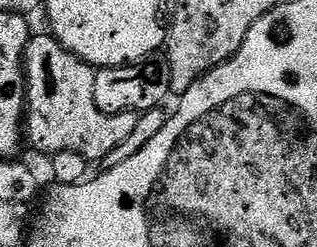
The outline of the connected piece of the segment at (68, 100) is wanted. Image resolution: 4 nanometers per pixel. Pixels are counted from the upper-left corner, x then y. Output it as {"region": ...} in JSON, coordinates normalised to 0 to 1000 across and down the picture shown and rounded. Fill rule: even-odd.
{"region":[[[104,134],[76,202],[76,328],[82,336],[82,474],[69,514],[73,555],[126,623],[161,632],[183,615],[246,615],[246,632],[274,640],[281,660],[312,660],[322,632],[341,632],[423,534],[442,462],[401,445],[382,462],[338,462],[297,421],[297,324],[303,283],[259,247],[240,219],[224,219],[161,134]]]}

